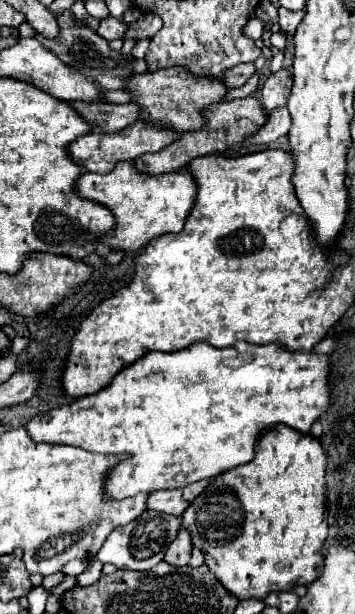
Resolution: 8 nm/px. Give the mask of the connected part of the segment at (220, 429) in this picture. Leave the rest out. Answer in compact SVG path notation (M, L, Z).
M237 341L231 347L225 349L217 349L211 347L209 343L193 343L191 347L177 351L177 353L147 353L143 359L135 361L133 365L125 367L113 381L111 385L107 385L103 391L93 393L93 395L85 395L81 399L77 399L75 403L69 405L61 405L57 409L51 411L49 417L33 417L25 427L29 431L29 435L33 435L35 441L43 441L43 443L55 443L55 445L73 445L73 447L83 447L85 451L95 451L95 453L131 453L131 459L121 461L121 465L115 465L109 481L107 481L107 493L113 499L125 499L125 497L133 497L137 493L153 493L159 489L179 489L185 487L189 483L201 481L201 479L209 479L215 477L219 473L225 473L237 465L249 463L255 455L255 441L261 435L263 429L275 427L275 425L287 425L291 429L297 429L299 433L309 433L311 425L315 421L319 421L323 415L329 413L331 409L331 391L329 391L329 357L327 355L317 355L317 353L299 353L299 351L289 351L283 345L253 345L253 343L245 343L245 341Z

